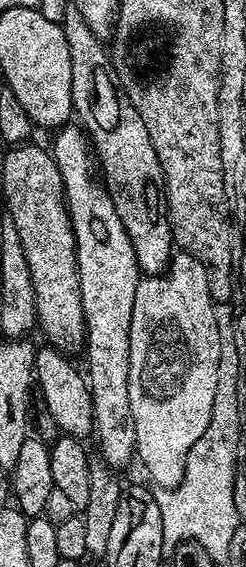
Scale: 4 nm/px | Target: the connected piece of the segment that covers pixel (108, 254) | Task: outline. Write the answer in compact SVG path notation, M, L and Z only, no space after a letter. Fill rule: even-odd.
M79 125L61 126L51 135L50 153L64 185L64 202L68 205L70 224L76 241L76 267L78 268L78 288L82 296L84 313L84 345L82 355L88 361L86 377L90 388L90 400L94 408L94 442L100 445L99 457L113 468L133 461L136 452L136 433L134 432L134 412L130 412L130 316L134 316L134 292L142 277L140 266L130 244L122 220L110 200L107 190L99 181L92 179L94 174L94 154L89 139Z

